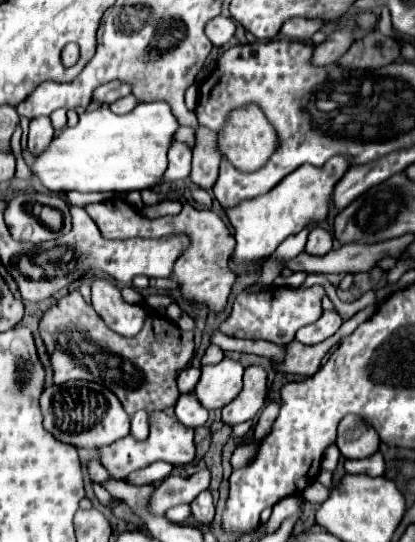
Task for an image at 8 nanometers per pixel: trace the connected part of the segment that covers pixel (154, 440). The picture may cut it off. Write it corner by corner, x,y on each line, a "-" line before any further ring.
153,412
149,416
149,436
145,440
137,440
129,434
127,438
121,438
109,446
97,448
97,454
103,468
115,480
125,480
131,472
141,470
159,460
169,462
173,466
185,465
192,462
196,455
194,429
183,426
179,420
175,420
167,412

